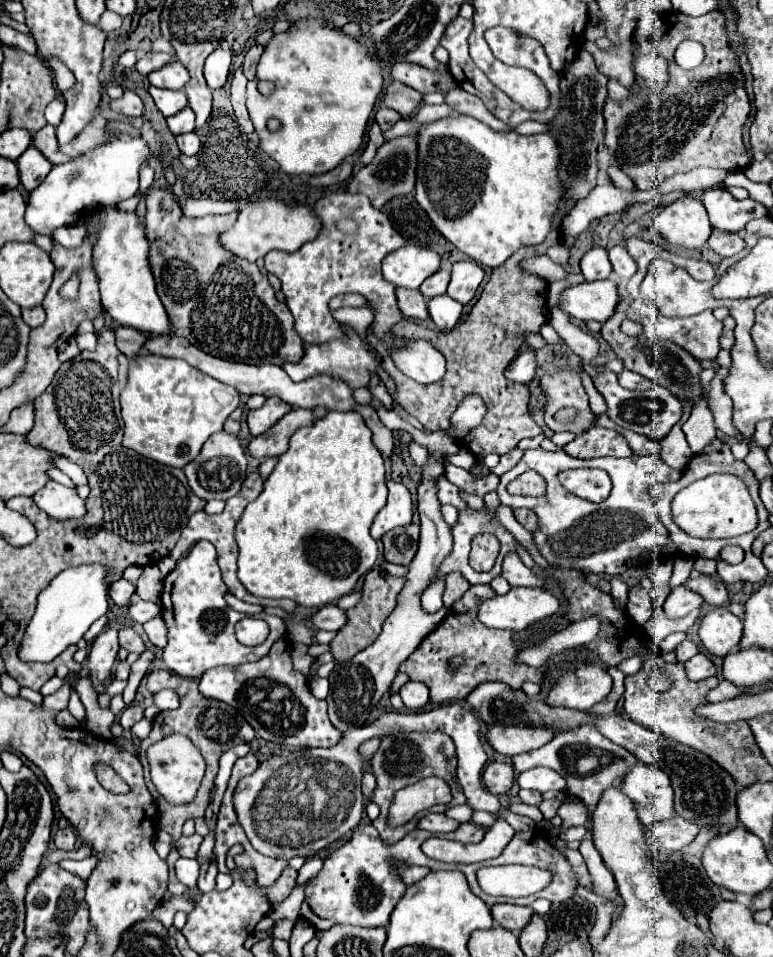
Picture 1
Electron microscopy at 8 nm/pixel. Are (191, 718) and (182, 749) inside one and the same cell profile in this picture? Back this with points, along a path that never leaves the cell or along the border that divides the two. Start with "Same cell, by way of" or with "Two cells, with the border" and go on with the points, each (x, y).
Two cells, with the border (150, 747), (170, 734), (180, 733), (186, 735), (187, 739), (190, 739), (191, 743), (202, 753), (205, 760), (204, 777)

